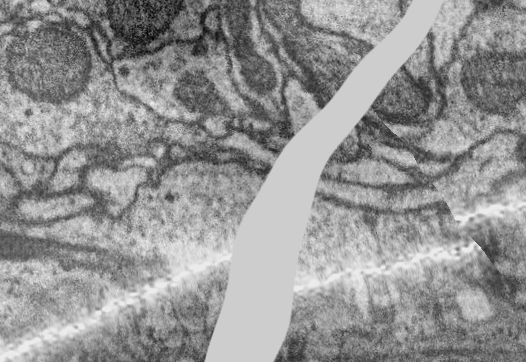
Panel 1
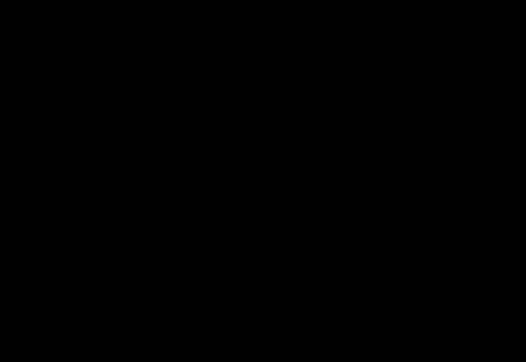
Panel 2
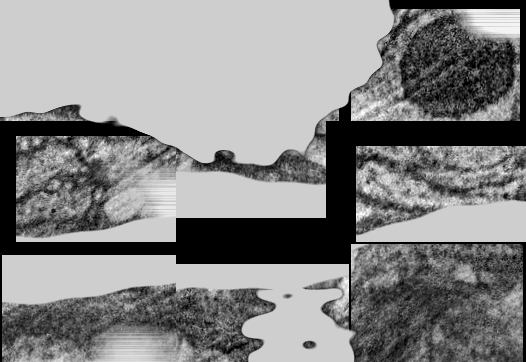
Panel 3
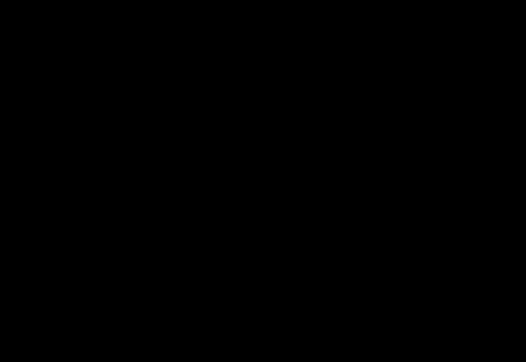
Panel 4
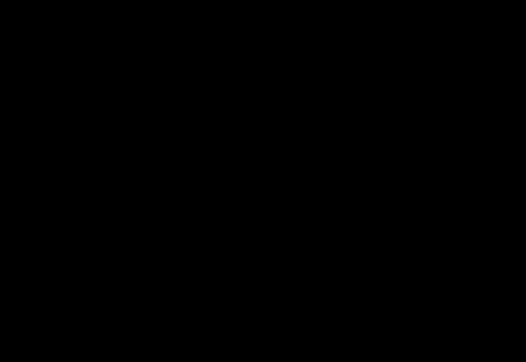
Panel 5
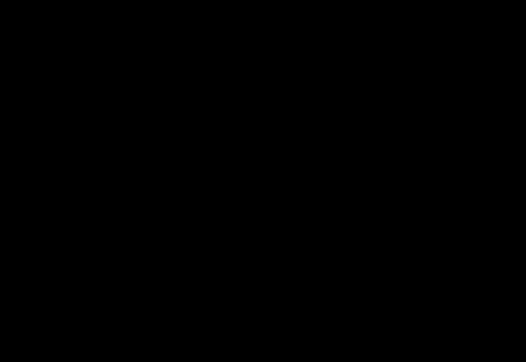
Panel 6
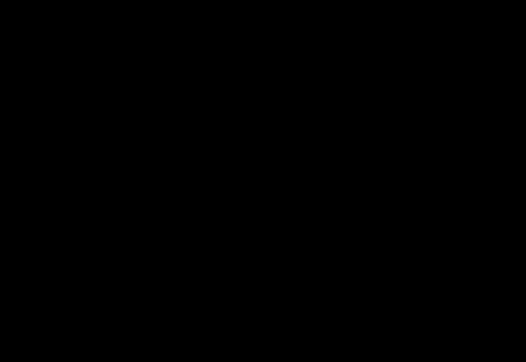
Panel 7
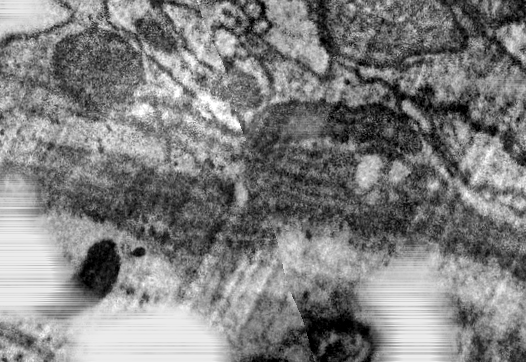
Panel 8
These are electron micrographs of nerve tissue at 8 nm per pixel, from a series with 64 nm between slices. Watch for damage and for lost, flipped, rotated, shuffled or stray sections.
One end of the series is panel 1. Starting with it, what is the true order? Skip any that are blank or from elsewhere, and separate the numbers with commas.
1, 3, 8

